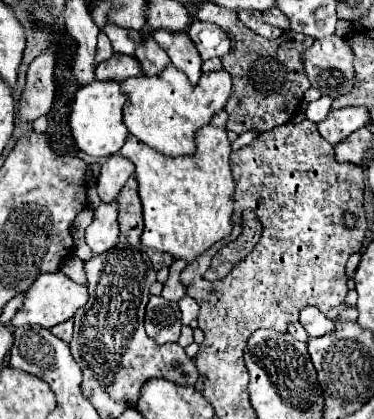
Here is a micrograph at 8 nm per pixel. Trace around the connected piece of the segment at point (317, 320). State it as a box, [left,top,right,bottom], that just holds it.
[299,306,333,338]

